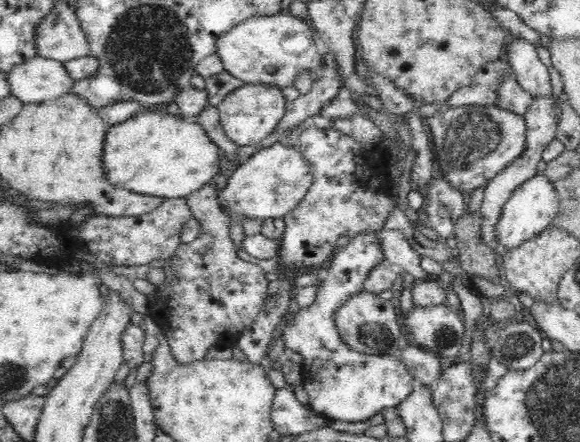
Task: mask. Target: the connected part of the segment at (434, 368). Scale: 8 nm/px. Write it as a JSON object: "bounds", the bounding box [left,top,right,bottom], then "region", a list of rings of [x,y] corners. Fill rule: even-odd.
{"bounds":[401,344,441,389],"region":[[[405,344],[401,350],[401,361],[414,376],[416,384],[431,389],[431,386],[441,378],[439,356],[429,350]]]}

